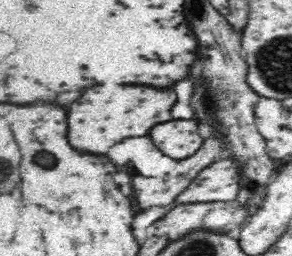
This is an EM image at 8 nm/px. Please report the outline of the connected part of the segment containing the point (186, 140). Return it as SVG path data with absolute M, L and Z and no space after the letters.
M196 119L170 120L158 124L154 130L150 130L150 138L172 160L190 158L204 142Z

